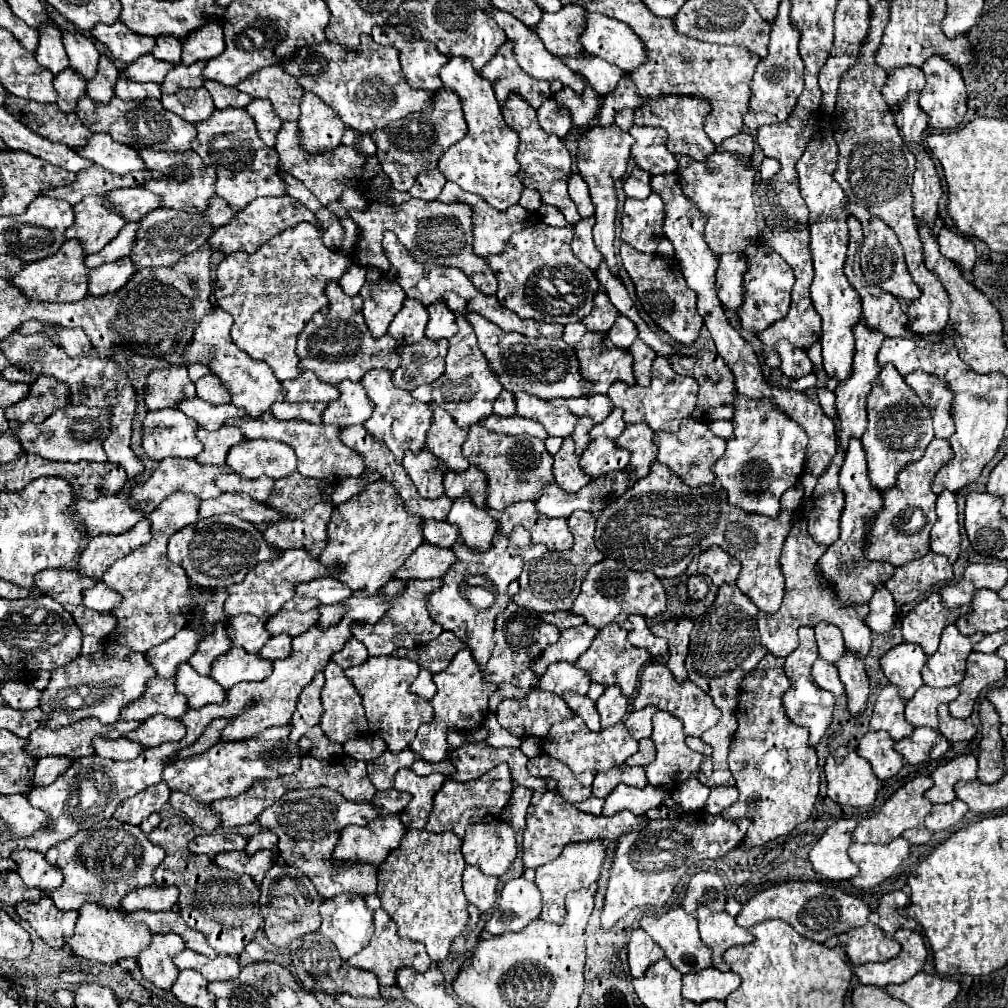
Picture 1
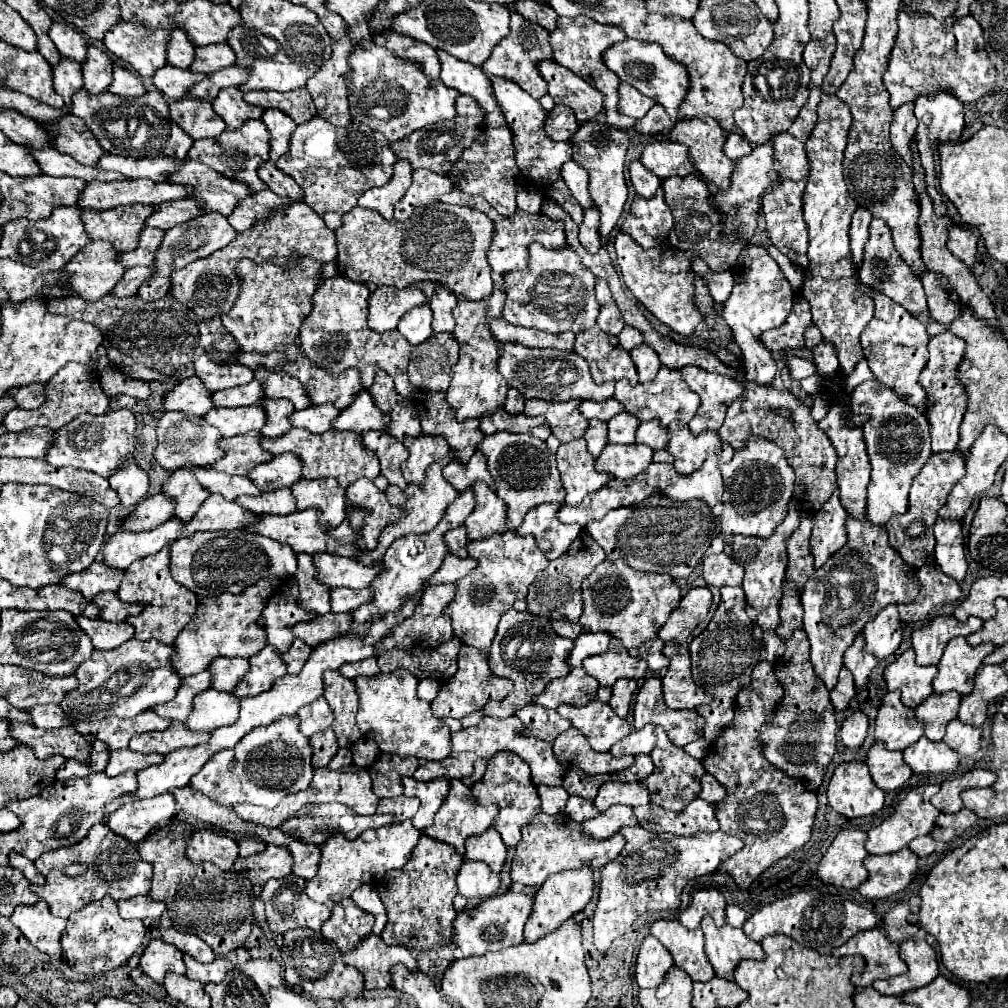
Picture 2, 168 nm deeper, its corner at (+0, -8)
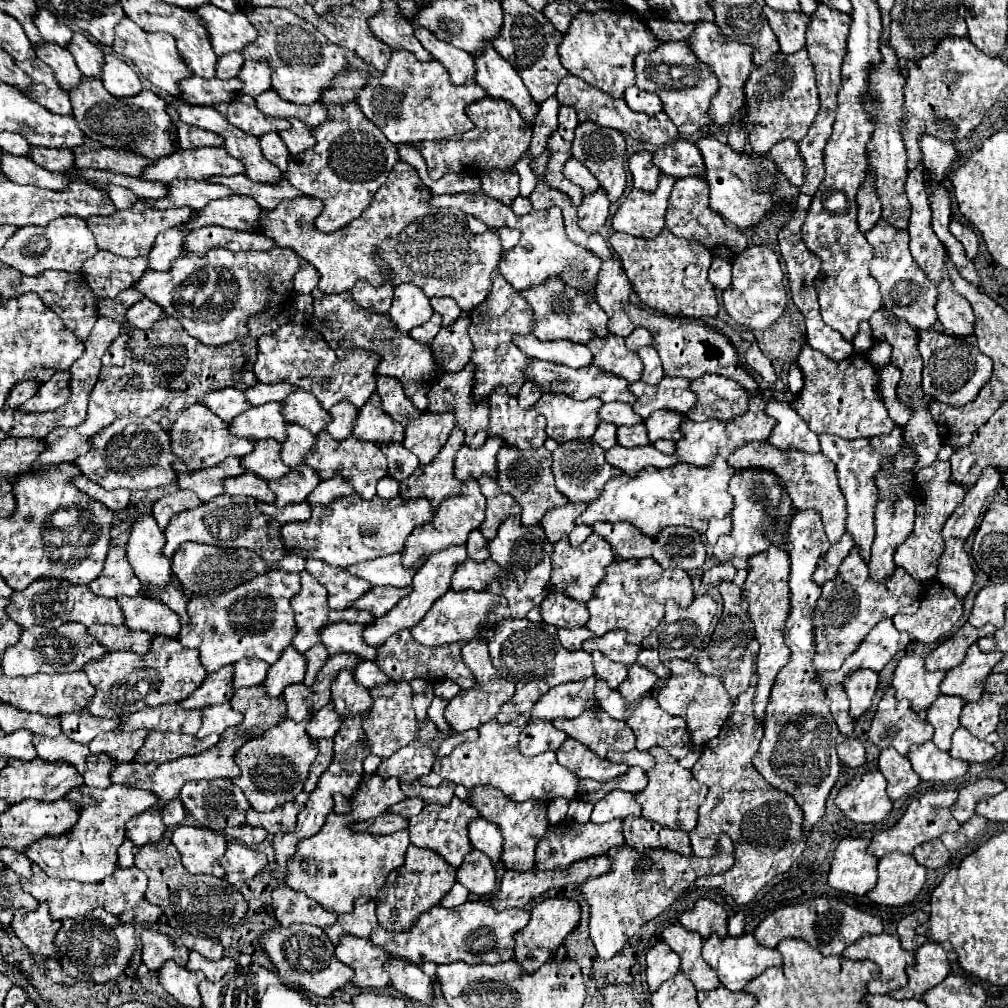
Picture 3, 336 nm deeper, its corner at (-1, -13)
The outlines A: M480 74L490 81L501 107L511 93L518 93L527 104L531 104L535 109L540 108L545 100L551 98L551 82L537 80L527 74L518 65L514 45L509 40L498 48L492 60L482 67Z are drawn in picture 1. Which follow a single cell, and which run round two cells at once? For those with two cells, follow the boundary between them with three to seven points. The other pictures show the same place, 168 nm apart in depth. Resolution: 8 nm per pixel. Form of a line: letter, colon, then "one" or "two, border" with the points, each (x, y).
A: one

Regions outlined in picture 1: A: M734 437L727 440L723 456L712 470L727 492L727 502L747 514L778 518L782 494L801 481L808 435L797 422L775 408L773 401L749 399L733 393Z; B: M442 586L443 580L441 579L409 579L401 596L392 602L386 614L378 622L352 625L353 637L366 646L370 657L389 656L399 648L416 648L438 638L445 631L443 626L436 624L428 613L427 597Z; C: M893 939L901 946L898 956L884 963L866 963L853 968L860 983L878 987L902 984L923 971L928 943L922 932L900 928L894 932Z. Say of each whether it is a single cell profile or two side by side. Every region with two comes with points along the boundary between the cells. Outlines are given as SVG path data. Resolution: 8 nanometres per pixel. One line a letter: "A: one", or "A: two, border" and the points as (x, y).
A: one
B: one
C: one

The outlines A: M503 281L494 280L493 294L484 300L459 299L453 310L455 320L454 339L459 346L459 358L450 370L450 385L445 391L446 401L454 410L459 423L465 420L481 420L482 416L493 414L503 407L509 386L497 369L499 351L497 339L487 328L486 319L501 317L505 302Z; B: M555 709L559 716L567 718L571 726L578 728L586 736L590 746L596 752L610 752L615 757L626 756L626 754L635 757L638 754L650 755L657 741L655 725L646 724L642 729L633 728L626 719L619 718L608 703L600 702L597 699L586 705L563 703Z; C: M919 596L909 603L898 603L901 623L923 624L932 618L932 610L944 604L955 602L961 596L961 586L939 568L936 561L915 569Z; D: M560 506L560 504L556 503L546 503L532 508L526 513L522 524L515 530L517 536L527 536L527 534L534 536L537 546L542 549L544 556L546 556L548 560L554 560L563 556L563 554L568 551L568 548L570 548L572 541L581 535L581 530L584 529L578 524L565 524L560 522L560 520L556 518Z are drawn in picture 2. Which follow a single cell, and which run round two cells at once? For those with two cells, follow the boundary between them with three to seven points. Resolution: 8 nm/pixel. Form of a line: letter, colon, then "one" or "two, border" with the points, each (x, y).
A: one
B: two, border (633, 729), (623, 738), (619, 739), (609, 751)
C: one
D: one

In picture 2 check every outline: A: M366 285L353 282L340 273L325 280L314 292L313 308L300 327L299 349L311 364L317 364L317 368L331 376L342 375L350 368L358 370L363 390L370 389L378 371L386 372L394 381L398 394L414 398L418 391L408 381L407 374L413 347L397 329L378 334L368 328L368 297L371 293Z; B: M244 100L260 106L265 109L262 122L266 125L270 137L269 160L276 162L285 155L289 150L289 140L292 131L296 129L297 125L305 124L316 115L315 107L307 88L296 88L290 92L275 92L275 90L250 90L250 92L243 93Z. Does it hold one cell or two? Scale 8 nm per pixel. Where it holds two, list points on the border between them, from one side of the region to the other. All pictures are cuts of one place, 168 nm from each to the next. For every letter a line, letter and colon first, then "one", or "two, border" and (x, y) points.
A: one
B: two, border (265, 109), (270, 107), (279, 109), (297, 124)

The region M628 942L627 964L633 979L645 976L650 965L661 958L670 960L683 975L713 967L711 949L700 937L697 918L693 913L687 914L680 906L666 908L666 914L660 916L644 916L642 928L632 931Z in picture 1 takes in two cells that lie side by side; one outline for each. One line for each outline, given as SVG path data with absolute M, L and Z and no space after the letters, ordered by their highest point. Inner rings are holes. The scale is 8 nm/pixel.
M680 906L666 908L666 914L660 916L644 916L642 929L662 948L665 959L670 960L674 968L683 975L713 967L711 949L700 937L697 918L693 913L687 914Z
M640 927L631 932L628 942L627 964L633 979L645 976L651 964L665 958L662 948Z

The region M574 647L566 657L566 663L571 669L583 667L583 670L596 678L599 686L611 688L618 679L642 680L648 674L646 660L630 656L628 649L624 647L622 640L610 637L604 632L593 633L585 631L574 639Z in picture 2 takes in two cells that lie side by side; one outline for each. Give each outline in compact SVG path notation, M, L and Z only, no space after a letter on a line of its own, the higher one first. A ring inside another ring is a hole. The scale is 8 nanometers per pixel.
M585 631L574 639L574 647L566 657L566 663L571 669L583 667L585 658L602 654L608 649L611 637L604 632L593 633Z
M611 637L605 652L585 658L583 670L596 678L599 686L607 688L618 679L642 680L648 674L646 660L630 656L622 640L616 637Z

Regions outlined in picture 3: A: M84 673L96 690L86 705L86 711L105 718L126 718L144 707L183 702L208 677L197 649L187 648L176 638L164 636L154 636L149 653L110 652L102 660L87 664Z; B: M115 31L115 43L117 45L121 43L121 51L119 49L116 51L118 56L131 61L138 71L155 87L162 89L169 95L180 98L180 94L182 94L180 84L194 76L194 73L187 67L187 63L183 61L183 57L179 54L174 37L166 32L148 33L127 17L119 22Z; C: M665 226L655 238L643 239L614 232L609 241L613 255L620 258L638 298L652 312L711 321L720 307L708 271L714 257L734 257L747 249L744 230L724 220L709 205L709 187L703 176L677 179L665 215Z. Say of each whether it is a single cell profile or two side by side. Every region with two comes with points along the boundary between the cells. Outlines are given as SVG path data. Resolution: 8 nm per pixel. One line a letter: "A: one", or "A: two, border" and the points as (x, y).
A: one
B: one
C: two, border (665, 228), (668, 228), (676, 236), (698, 239), (714, 256)

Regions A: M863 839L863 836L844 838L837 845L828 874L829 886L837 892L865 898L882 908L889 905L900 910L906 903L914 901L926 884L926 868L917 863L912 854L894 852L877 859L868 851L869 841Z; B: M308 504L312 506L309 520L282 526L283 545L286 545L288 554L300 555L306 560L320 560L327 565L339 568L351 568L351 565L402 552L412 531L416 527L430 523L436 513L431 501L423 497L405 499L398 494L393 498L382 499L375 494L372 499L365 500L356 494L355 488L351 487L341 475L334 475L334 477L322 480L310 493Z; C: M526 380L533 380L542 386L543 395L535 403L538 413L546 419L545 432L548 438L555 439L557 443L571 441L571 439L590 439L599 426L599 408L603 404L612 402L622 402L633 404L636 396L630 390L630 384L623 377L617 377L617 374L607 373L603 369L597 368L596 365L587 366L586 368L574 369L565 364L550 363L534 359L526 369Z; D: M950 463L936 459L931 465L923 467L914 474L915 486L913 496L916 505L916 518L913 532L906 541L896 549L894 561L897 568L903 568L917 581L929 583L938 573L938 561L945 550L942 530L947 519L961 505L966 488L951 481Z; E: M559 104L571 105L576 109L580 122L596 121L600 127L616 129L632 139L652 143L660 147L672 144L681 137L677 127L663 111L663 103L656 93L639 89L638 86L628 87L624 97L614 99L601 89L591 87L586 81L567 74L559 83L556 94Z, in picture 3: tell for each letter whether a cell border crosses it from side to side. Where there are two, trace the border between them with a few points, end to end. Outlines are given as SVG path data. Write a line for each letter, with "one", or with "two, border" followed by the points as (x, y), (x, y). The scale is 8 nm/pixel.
A: two, border (879, 859), (876, 883), (865, 894), (865, 897)
B: two, border (355, 494), (339, 496), (328, 504), (319, 504), (312, 508)
C: two, border (544, 393), (563, 392), (576, 399), (596, 396), (604, 403)
D: one
E: two, border (621, 98), (631, 109), (638, 112), (654, 114), (662, 111)

